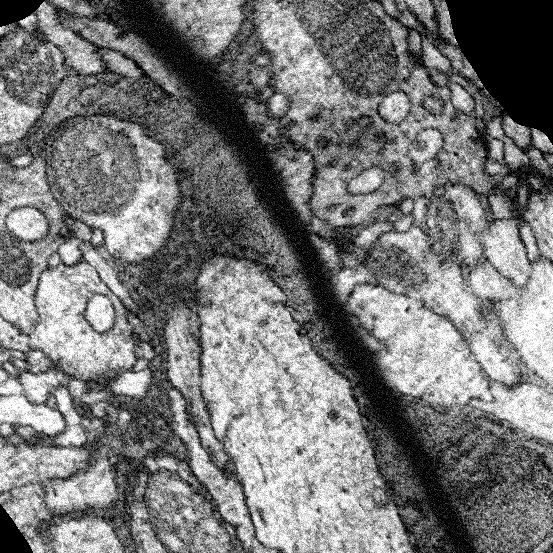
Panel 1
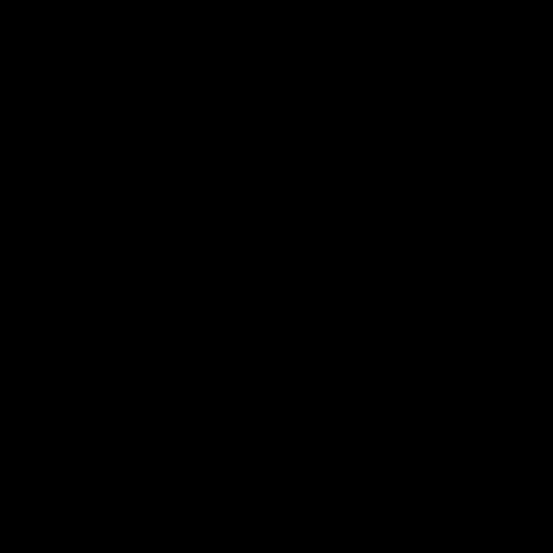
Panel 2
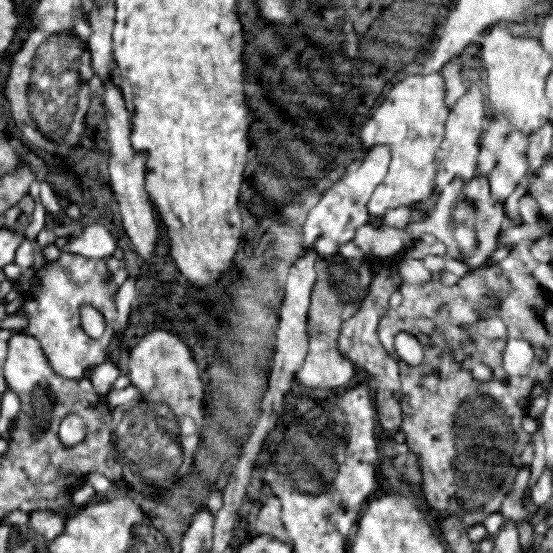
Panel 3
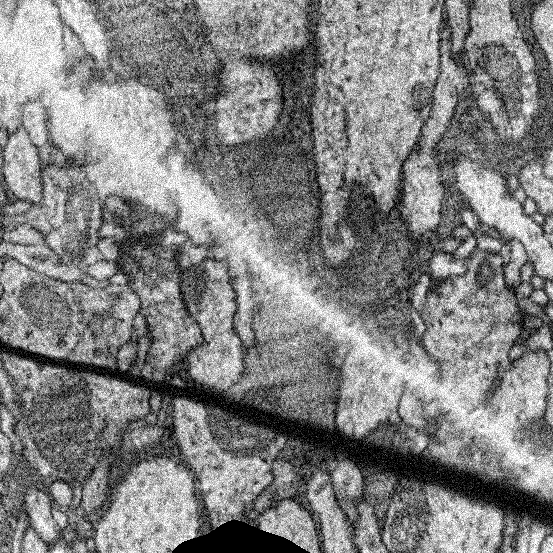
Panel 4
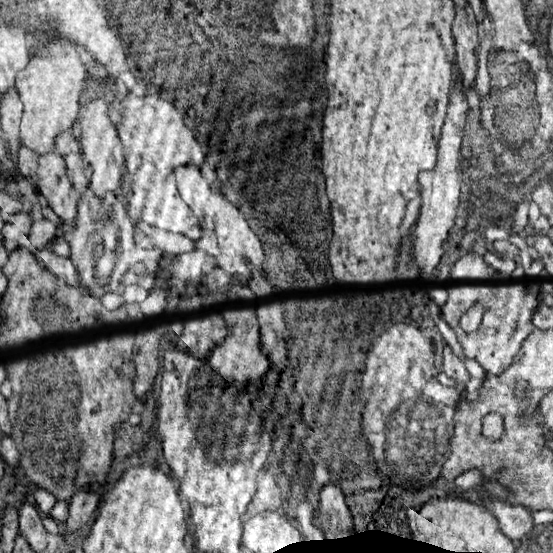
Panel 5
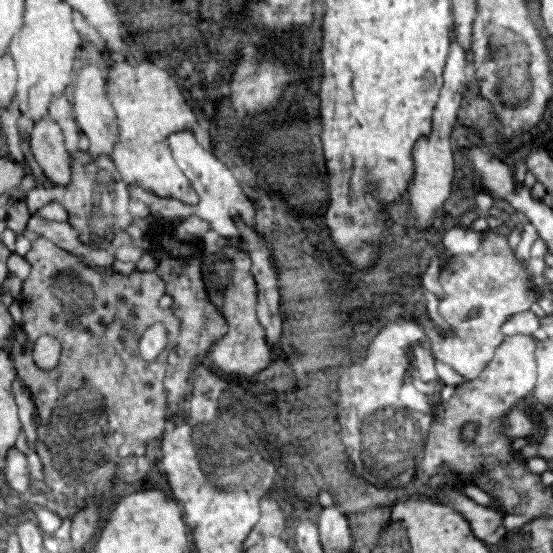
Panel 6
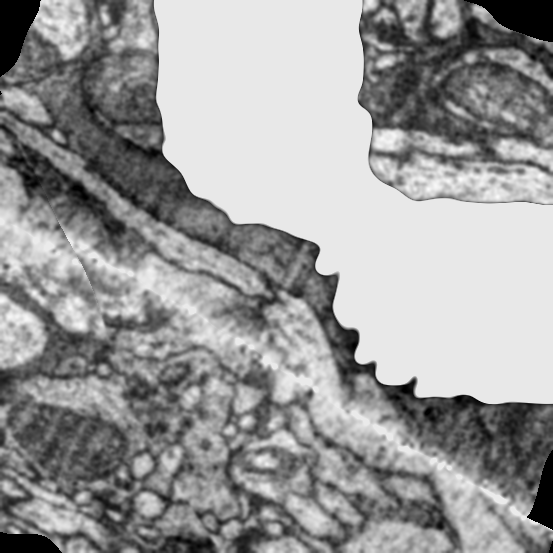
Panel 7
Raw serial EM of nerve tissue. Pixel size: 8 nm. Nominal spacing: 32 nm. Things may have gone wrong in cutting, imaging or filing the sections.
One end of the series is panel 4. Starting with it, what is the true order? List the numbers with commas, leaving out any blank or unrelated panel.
4, 6, 5, 3, 7, 1

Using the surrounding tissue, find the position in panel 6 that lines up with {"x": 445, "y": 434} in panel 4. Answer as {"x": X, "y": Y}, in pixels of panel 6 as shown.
{"x": 447, "y": 416}

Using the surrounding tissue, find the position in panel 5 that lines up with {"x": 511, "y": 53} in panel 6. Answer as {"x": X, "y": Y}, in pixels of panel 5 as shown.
{"x": 514, "y": 78}

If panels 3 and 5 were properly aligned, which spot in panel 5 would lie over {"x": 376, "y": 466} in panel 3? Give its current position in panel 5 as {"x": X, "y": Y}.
{"x": 159, "y": 439}

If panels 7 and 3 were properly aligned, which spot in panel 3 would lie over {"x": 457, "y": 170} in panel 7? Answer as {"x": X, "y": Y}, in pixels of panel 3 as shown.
{"x": 138, "y": 112}

